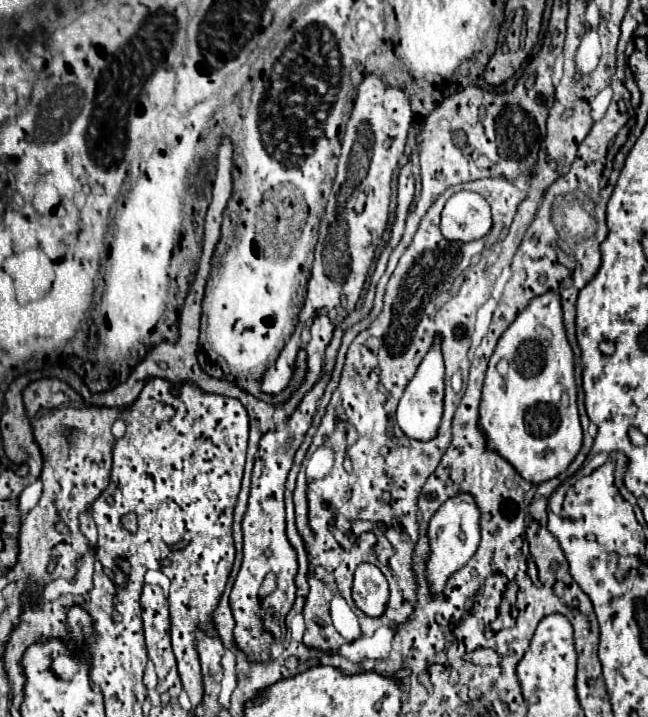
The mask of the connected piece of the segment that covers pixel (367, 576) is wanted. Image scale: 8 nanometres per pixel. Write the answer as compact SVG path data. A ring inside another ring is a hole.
M360 564L354 574L352 598L354 604L370 618L380 618L388 604L388 580L376 564Z

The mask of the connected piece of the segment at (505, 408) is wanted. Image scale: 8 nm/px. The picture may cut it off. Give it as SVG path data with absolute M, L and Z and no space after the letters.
M556 292L536 296L498 340L484 378L478 430L486 438L486 448L496 450L524 480L534 484L562 474L580 452L574 354L566 340Z

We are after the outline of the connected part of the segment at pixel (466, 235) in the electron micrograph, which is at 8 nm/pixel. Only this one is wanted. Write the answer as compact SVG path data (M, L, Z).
M456 192L442 210L440 232L450 242L472 242L484 238L492 228L488 202L476 192Z

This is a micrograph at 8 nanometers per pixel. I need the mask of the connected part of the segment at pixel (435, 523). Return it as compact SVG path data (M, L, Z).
M460 492L452 496L440 510L432 516L428 526L430 536L430 560L428 560L428 582L432 586L432 592L440 592L444 588L444 582L452 572L462 568L478 550L480 544L480 510L476 506L476 500L470 492Z

